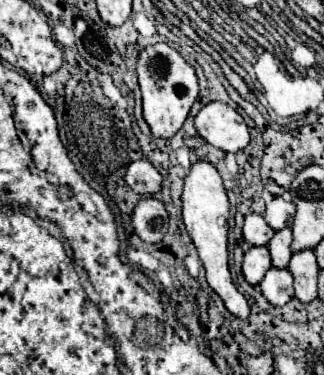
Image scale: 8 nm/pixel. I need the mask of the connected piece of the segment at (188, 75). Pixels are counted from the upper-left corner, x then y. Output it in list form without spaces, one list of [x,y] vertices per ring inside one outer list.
[[[158,42],[146,46],[138,54],[136,72],[144,100],[144,120],[148,122],[152,134],[160,138],[174,136],[184,124],[194,100],[198,98],[198,78],[194,68],[172,46],[168,46],[166,42]]]

